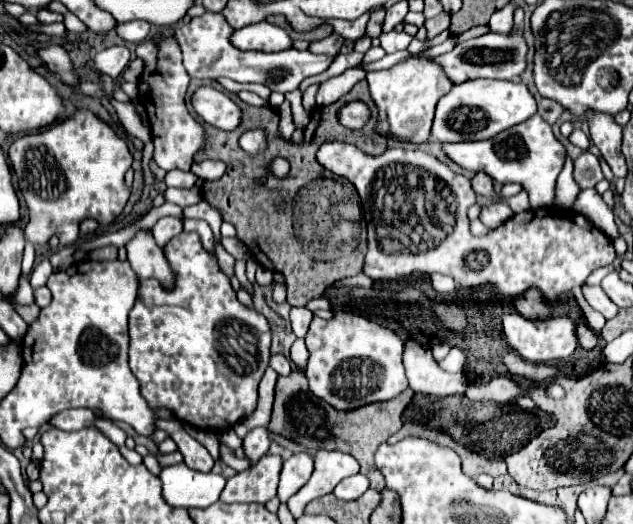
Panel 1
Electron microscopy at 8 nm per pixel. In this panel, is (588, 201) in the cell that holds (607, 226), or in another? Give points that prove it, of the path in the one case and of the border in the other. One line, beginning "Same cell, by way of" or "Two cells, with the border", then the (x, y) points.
Same cell, by way of (601, 214)

